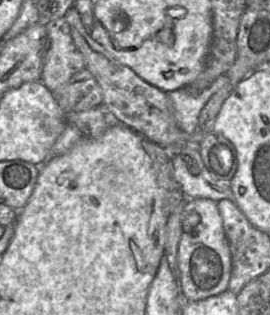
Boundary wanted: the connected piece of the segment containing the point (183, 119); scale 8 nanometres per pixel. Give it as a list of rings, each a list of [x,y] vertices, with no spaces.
[[[226,74],[219,76],[208,88],[195,93],[191,88],[180,88],[166,92],[172,104],[179,128],[188,135],[198,130],[199,115],[211,96],[220,90],[228,79]]]

